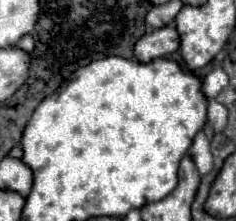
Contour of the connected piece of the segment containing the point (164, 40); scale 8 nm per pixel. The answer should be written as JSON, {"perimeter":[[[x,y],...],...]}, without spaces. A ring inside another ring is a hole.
{"perimeter":[[[173,25],[155,29],[147,35],[143,35],[135,43],[135,53],[139,61],[153,61],[157,57],[165,57],[179,49],[179,33]]]}

